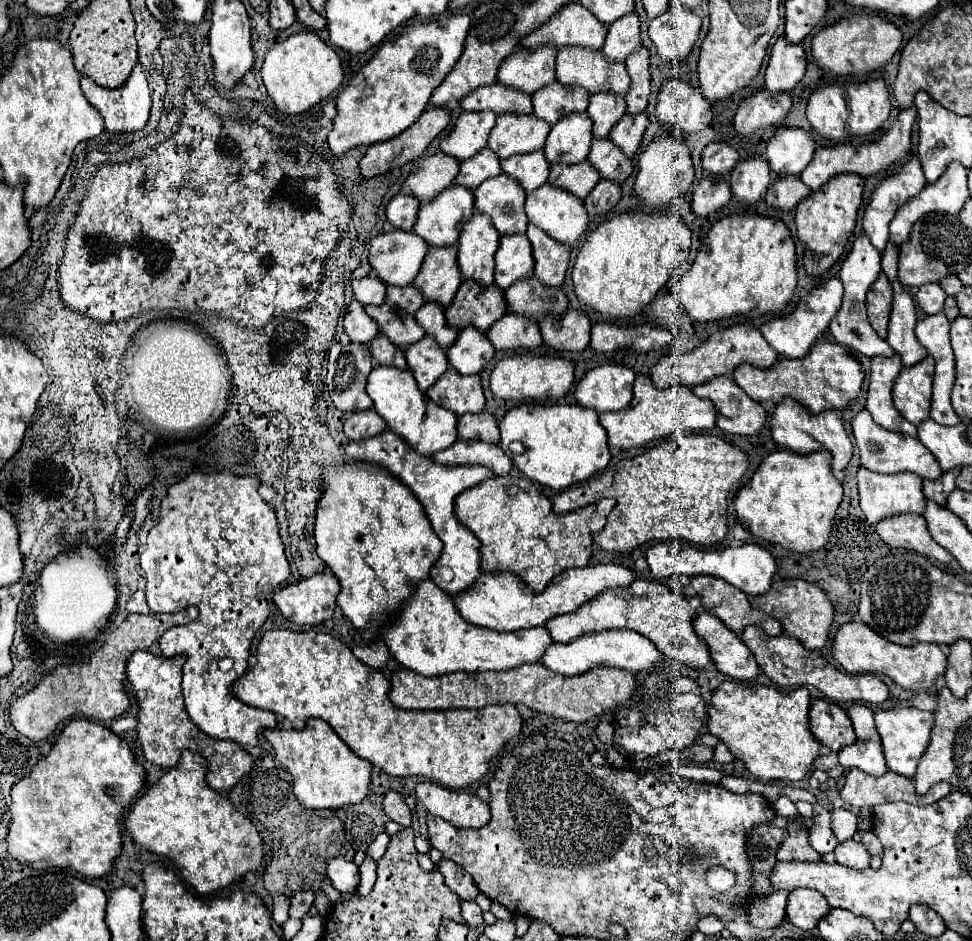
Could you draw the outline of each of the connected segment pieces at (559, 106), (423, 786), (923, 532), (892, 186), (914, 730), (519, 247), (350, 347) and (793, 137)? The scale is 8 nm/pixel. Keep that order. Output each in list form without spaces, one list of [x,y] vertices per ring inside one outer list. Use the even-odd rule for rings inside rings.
[[[553,82],[533,94],[533,114],[553,124],[565,114],[587,110],[587,102],[589,94],[581,86],[563,86],[561,82]]]
[[[419,782],[417,798],[427,812],[441,816],[457,828],[481,828],[489,822],[489,804],[475,794],[443,788],[435,782]]]
[[[897,514],[883,518],[875,526],[879,538],[893,548],[907,548],[925,554],[937,562],[951,562],[951,554],[943,550],[931,534],[927,534],[927,524],[919,514]]]
[[[913,156],[909,162],[903,164],[903,168],[891,176],[887,176],[885,180],[881,180],[877,184],[877,188],[873,190],[871,194],[871,202],[869,206],[865,208],[865,216],[863,216],[863,232],[871,238],[871,244],[883,252],[885,250],[885,244],[889,240],[889,222],[893,220],[899,204],[905,204],[909,198],[917,196],[925,186],[925,174],[923,174],[923,168],[921,168],[921,162],[917,156]]]
[[[891,708],[891,710],[877,710],[875,712],[875,726],[881,736],[883,754],[887,760],[887,768],[891,772],[897,772],[901,776],[913,778],[919,758],[923,756],[923,750],[927,748],[931,726],[933,726],[933,714],[923,712],[917,708]]]
[[[527,234],[501,236],[495,264],[495,284],[499,288],[509,288],[515,280],[529,276],[535,270],[535,258]]]
[[[335,342],[329,348],[329,362],[327,362],[327,390],[333,400],[333,404],[343,412],[357,412],[367,410],[373,406],[373,400],[365,392],[367,376],[373,370],[373,358],[369,344],[355,344],[355,342]]]
[[[781,126],[767,142],[767,160],[775,176],[801,174],[811,162],[815,152],[815,140],[809,132],[795,126]]]

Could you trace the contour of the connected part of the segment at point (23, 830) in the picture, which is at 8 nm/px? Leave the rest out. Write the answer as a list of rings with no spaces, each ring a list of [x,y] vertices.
[[[73,718],[59,734],[51,752],[43,756],[31,774],[11,788],[7,852],[35,870],[69,868],[87,878],[103,878],[109,874],[113,860],[121,854],[119,820],[145,784],[145,770],[135,762],[129,746],[109,728],[87,718]]]

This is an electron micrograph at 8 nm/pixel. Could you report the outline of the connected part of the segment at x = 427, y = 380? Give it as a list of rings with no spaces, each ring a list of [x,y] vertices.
[[[423,336],[419,342],[411,344],[405,352],[405,358],[423,392],[433,386],[449,368],[445,350],[435,342],[433,336]]]

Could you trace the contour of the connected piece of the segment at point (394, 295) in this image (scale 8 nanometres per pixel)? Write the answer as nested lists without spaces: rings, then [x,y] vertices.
[[[409,284],[409,286],[387,286],[387,302],[391,302],[397,310],[407,312],[407,314],[415,314],[425,304],[421,292],[413,284]]]

